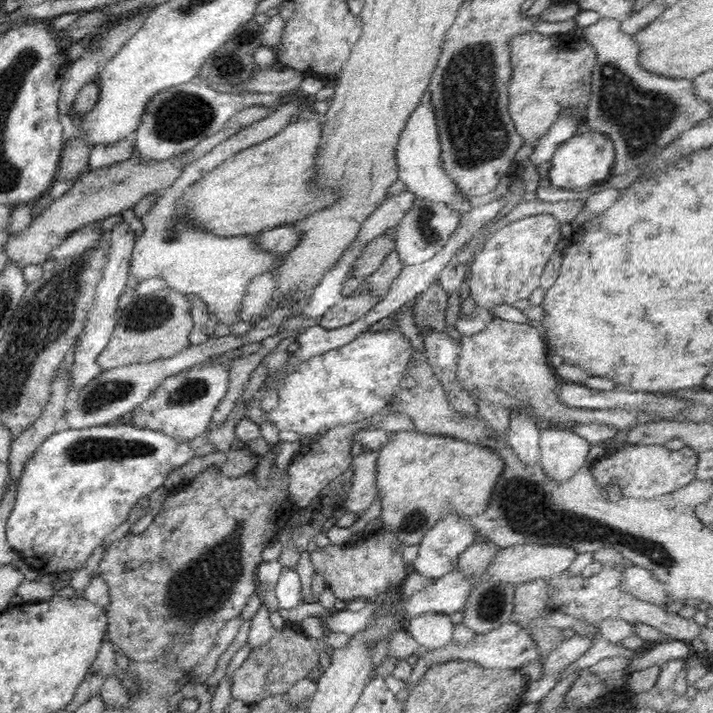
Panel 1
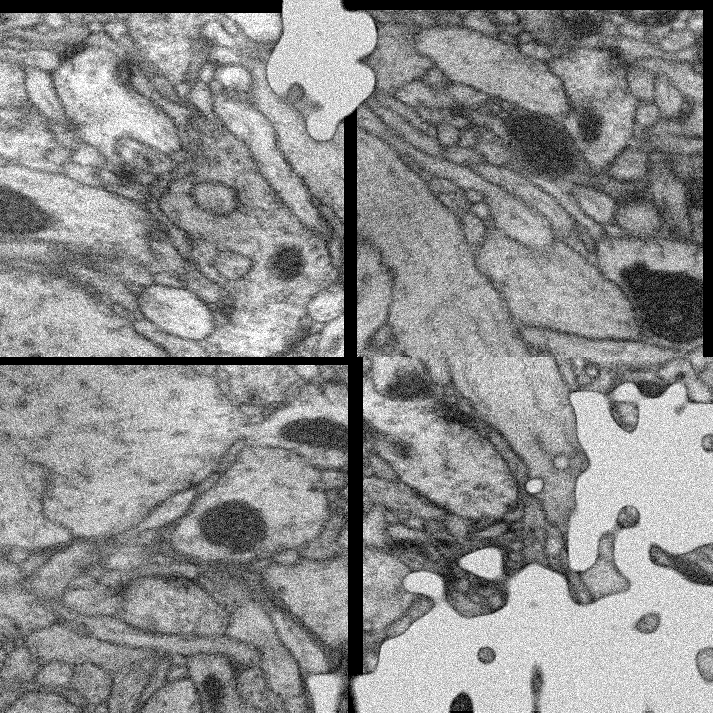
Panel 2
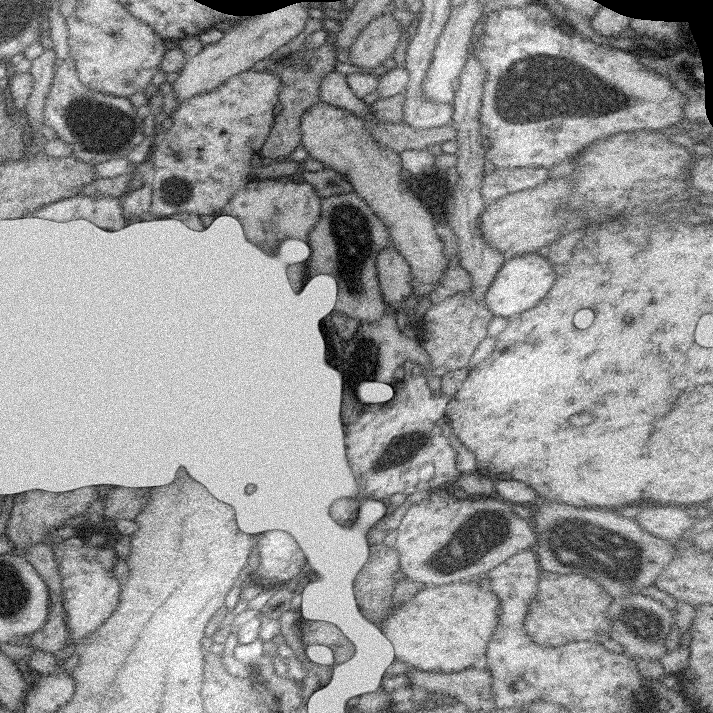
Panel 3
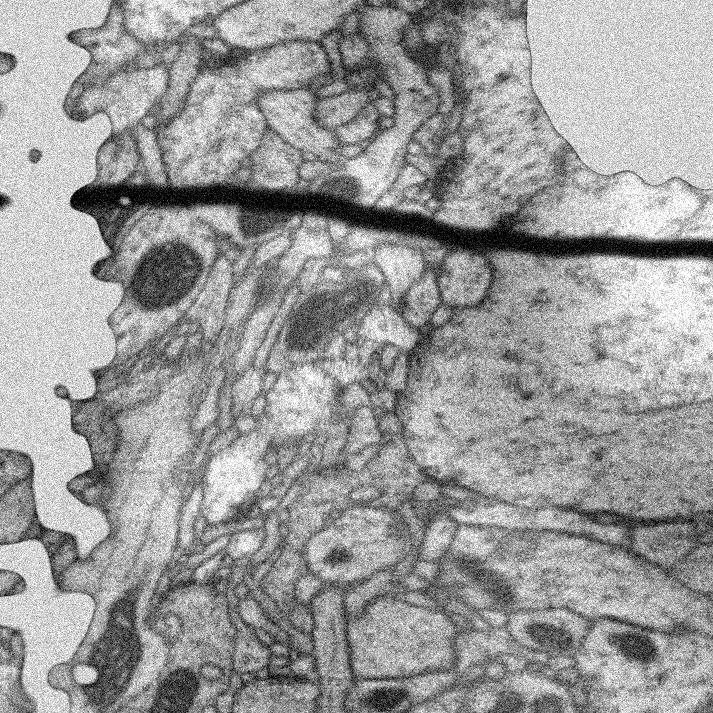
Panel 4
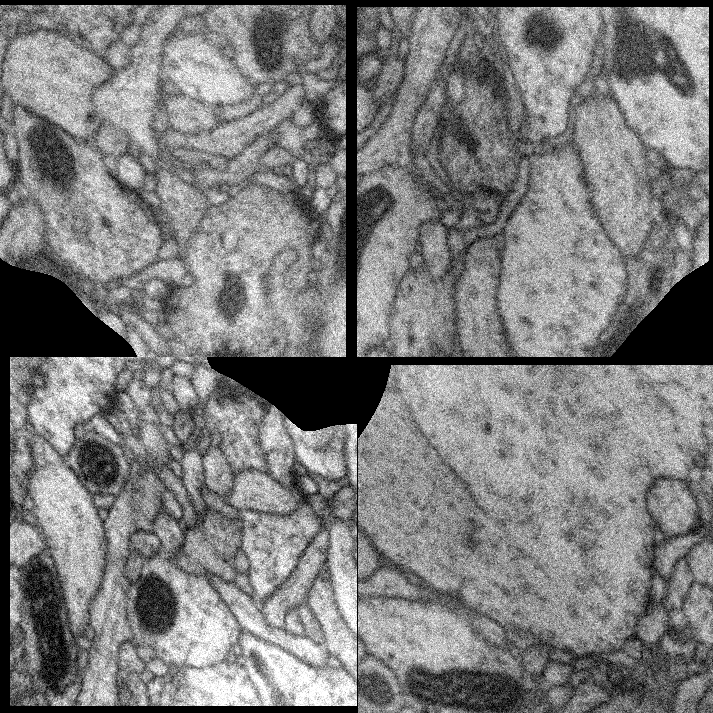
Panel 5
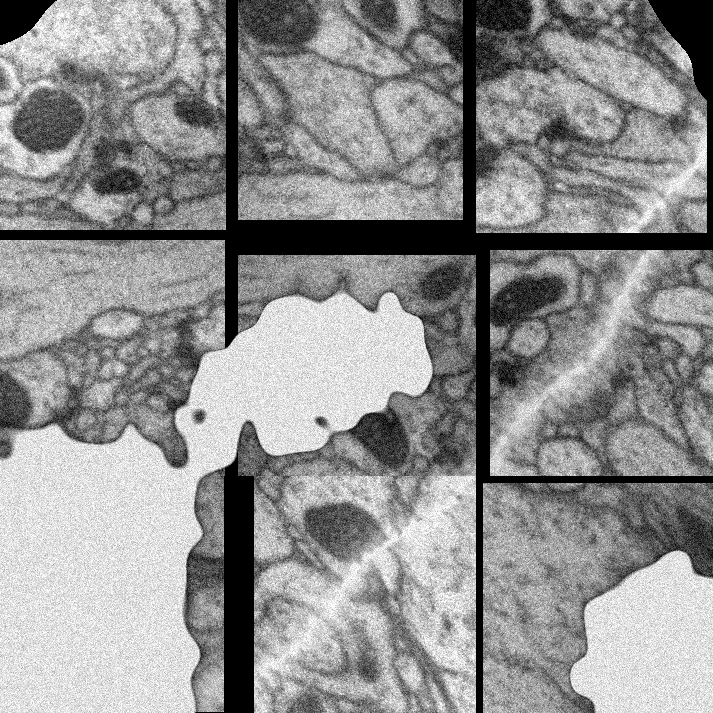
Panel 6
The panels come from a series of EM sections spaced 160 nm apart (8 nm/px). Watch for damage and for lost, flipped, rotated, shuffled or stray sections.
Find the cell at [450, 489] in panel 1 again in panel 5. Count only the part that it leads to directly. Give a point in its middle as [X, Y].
[53, 76]

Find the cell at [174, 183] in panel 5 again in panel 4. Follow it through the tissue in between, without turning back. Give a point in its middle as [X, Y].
[247, 654]

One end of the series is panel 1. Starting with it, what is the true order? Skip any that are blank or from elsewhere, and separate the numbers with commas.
1, 2, 6, 3, 4, 5

